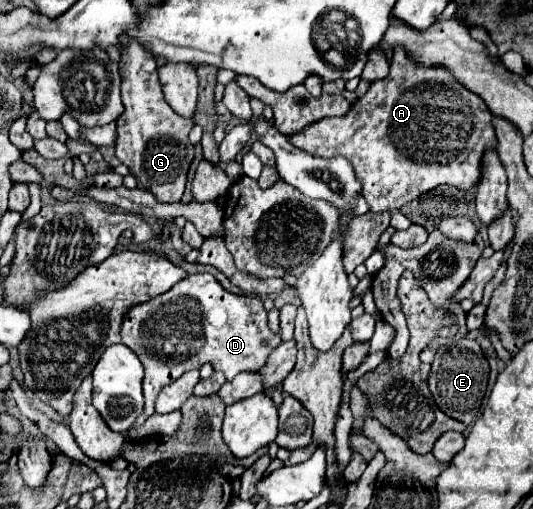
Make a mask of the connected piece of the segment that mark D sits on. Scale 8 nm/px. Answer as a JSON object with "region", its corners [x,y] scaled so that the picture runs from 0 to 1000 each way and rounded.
{"region":[[[388,534],[351,542],[317,574],[246,605],[235,617],[227,664],[272,723],[272,806],[253,837],[291,809],[295,774],[347,731],[396,711],[426,747],[437,747],[452,731],[482,731],[501,711],[508,688],[527,676],[527,660],[508,652],[501,637],[501,609],[490,585],[433,578]]]}

